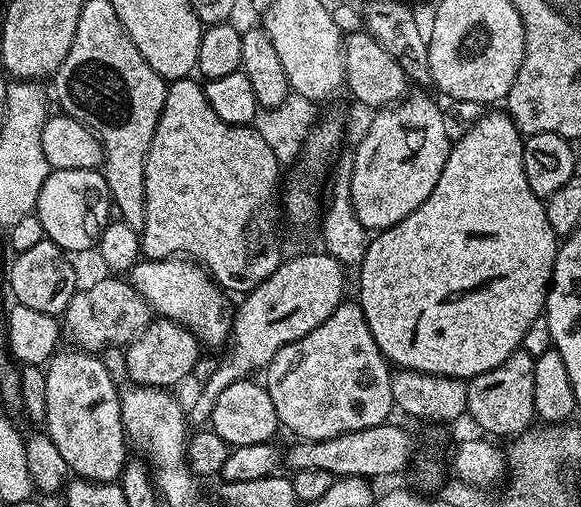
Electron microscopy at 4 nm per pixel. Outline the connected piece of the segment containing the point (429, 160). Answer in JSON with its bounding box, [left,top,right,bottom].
[351,93,452,233]

